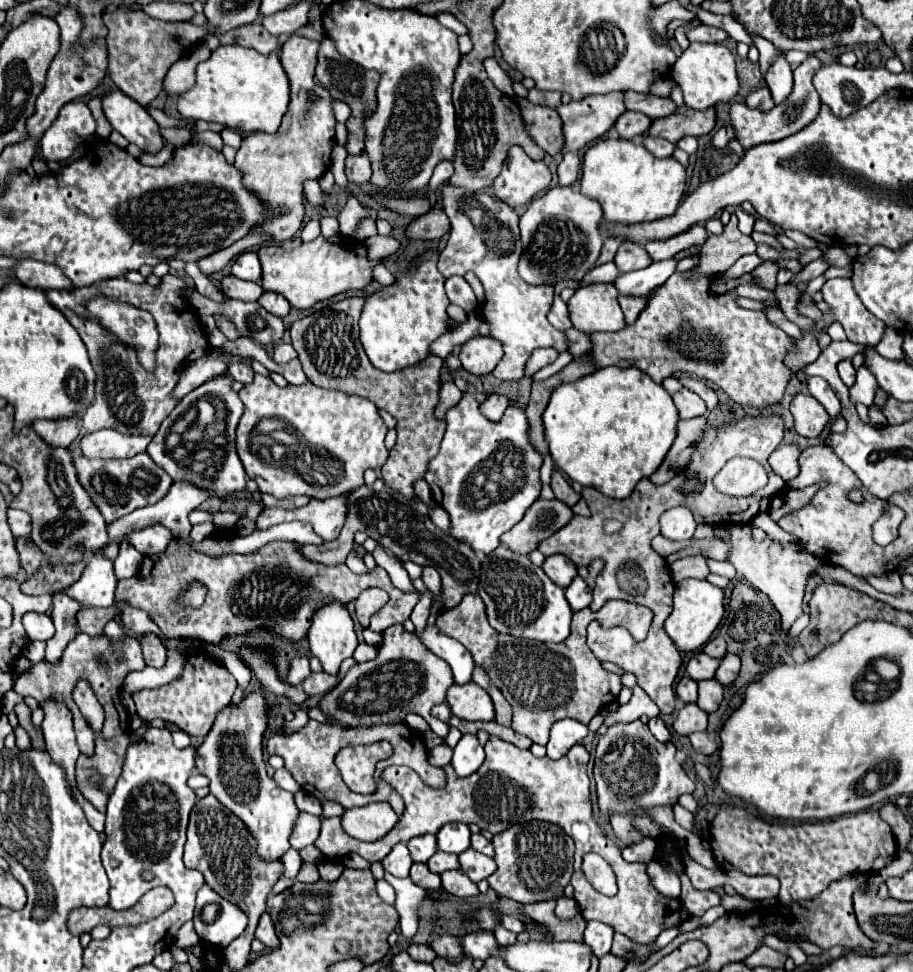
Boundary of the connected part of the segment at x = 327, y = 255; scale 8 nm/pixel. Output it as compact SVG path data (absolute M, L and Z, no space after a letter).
M335 234L331 238L315 238L313 242L303 242L293 238L289 244L267 244L259 248L259 260L263 268L261 286L263 290L277 292L289 300L293 308L311 308L319 300L327 300L339 292L351 288L365 288L373 280L371 268L377 262L367 258L367 250L359 240Z

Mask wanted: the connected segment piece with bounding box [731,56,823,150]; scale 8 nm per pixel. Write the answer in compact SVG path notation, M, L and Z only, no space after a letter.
M809 56L803 64L799 64L795 70L793 70L793 76L795 76L795 88L791 92L791 96L787 98L787 102L781 102L779 106L775 106L771 112L759 112L759 110L751 110L747 108L745 104L733 104L731 106L731 120L733 120L733 126L735 126L735 136L737 140L741 142L741 146L747 150L751 146L757 146L757 144L763 144L763 142L775 142L775 140L781 140L781 138L787 138L795 132L799 132L801 128L805 128L813 118L817 118L819 114L819 108L821 108L821 102L819 102L819 96L811 84L815 72L823 66L823 62L817 58L817 56Z

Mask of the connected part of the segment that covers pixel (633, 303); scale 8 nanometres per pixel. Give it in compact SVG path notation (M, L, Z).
M619 296L619 304L621 304L621 310L623 310L623 314L625 314L625 322L627 322L629 326L637 320L639 312L645 308L645 302L647 302L647 298Z

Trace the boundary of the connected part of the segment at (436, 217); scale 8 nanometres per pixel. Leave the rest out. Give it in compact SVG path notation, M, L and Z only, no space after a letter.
M433 208L427 214L413 218L407 226L407 238L417 240L439 240L445 232L449 232L449 218L443 210Z

